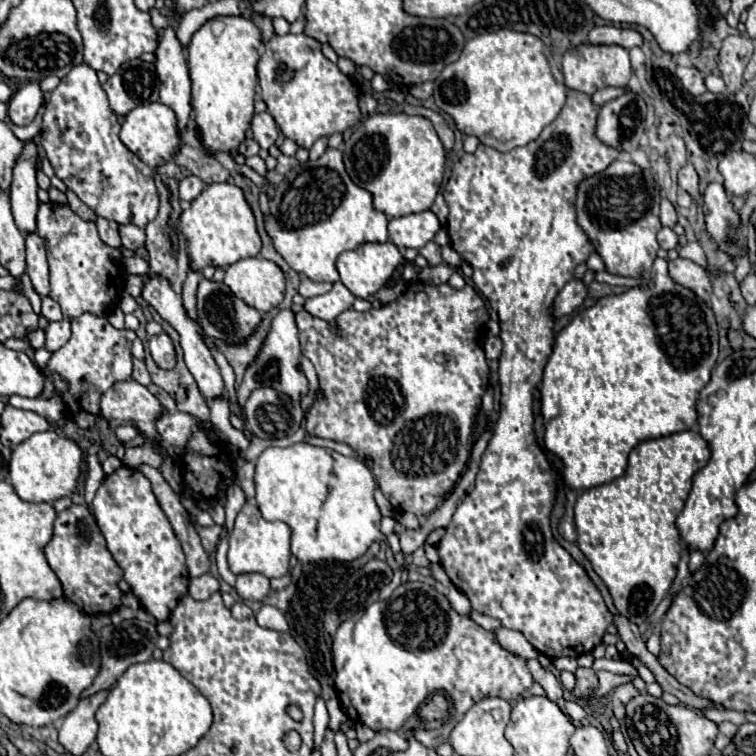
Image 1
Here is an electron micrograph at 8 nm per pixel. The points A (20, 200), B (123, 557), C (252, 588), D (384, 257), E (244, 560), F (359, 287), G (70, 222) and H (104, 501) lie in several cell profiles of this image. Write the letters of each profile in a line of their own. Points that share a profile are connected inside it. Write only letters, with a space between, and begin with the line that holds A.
A
B H
C
D F
E
G

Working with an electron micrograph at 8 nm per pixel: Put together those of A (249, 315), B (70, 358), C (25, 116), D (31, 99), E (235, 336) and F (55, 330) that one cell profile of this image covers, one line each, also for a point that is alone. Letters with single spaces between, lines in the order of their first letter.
A E
B
C D
F

